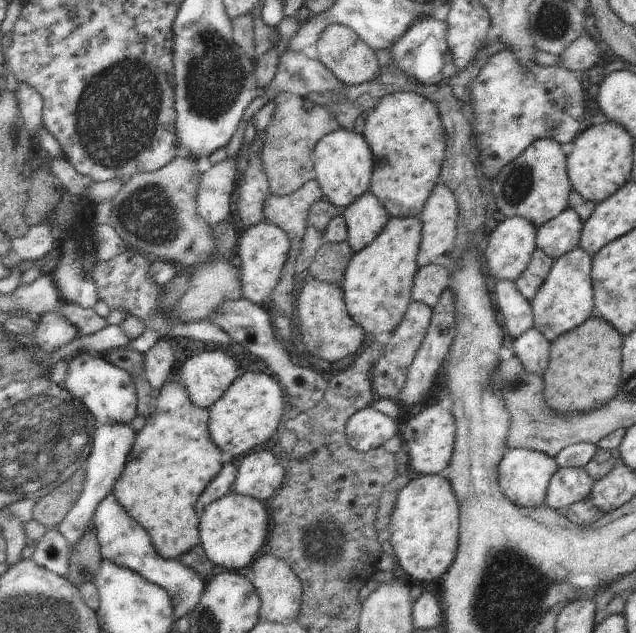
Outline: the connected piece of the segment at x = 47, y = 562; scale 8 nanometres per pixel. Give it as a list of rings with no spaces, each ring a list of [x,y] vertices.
[[[50,528],[36,544],[36,550],[31,558],[36,564],[66,577],[69,574],[69,561],[72,558],[71,549],[66,537],[56,528]]]

